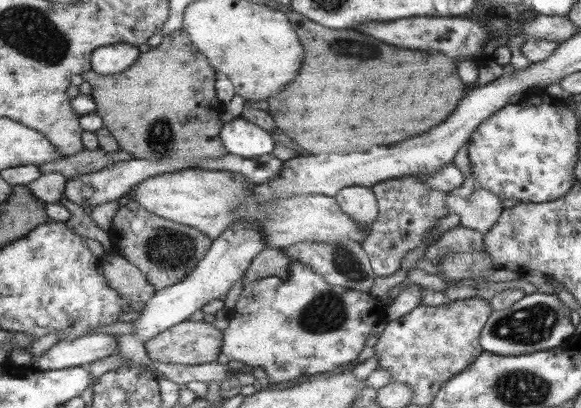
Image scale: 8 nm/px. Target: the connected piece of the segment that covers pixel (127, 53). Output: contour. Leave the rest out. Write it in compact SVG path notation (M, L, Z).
M112 43L112 45L99 47L93 51L92 69L101 75L120 74L135 66L142 53L136 45L130 43Z

